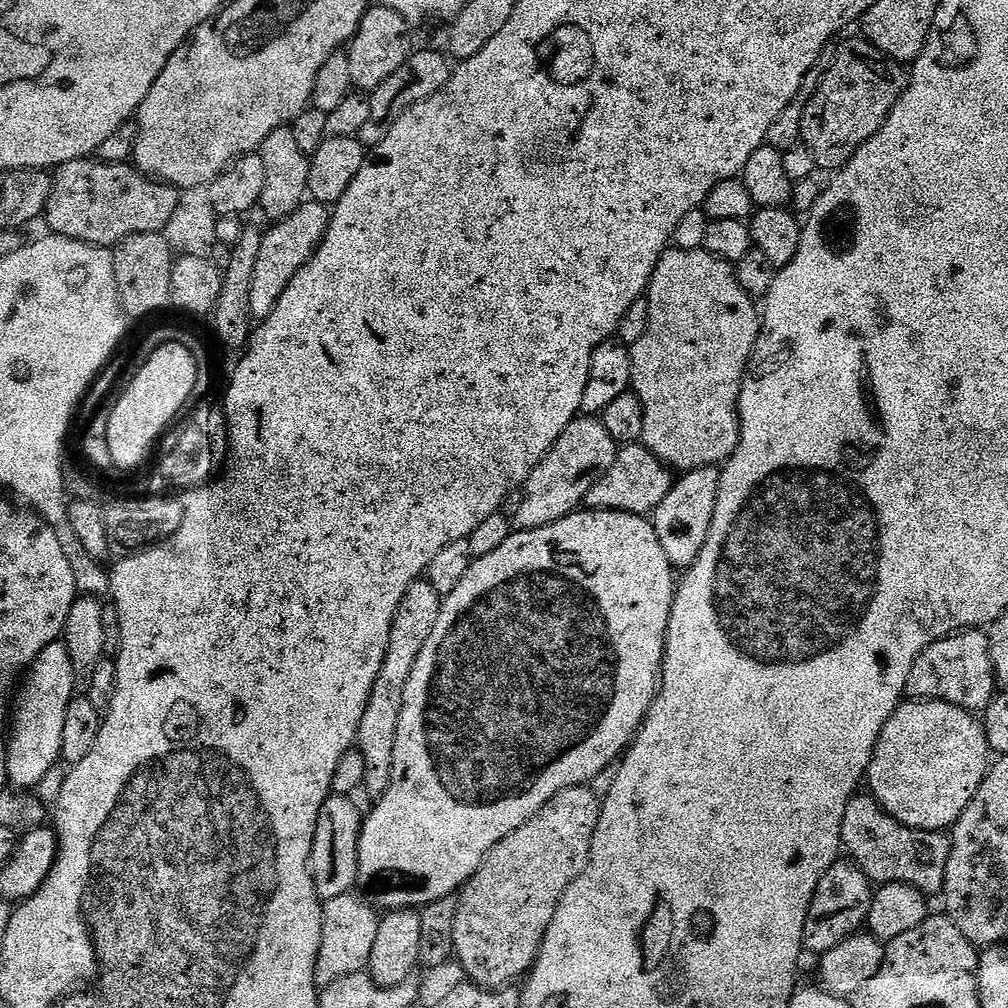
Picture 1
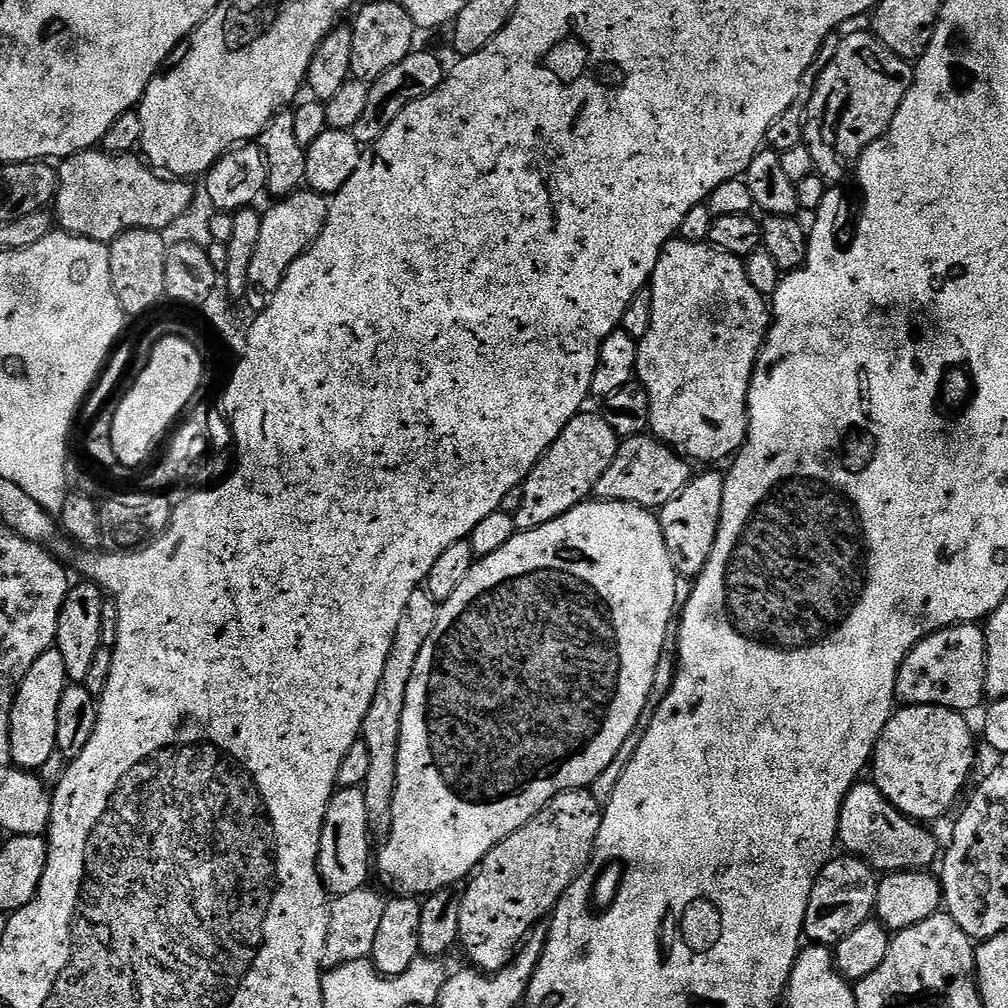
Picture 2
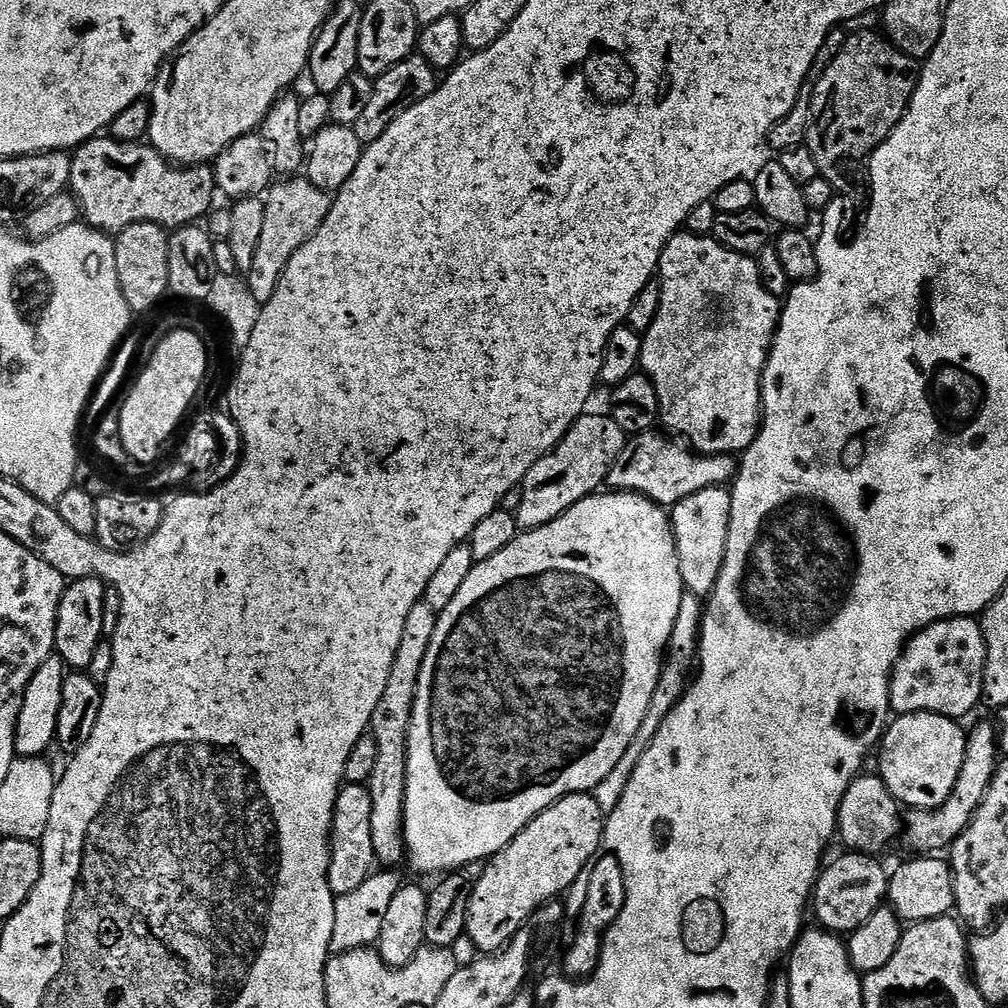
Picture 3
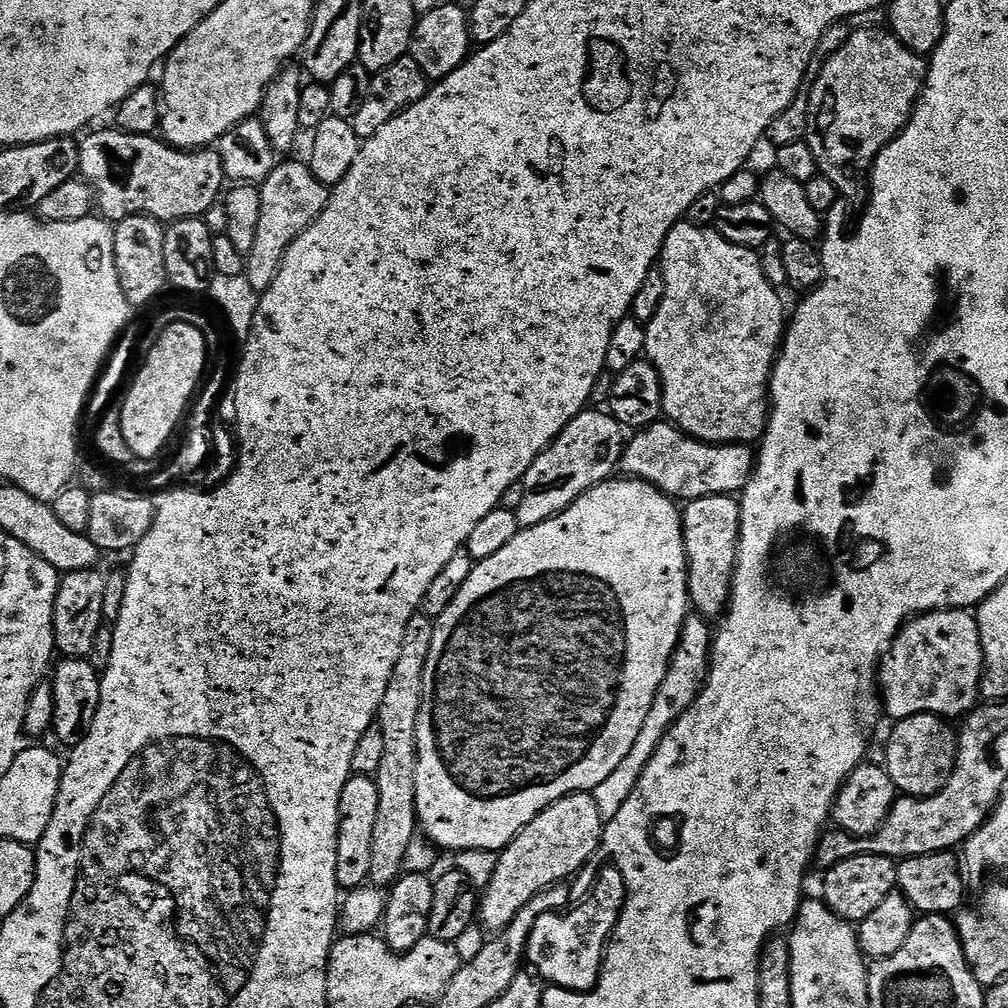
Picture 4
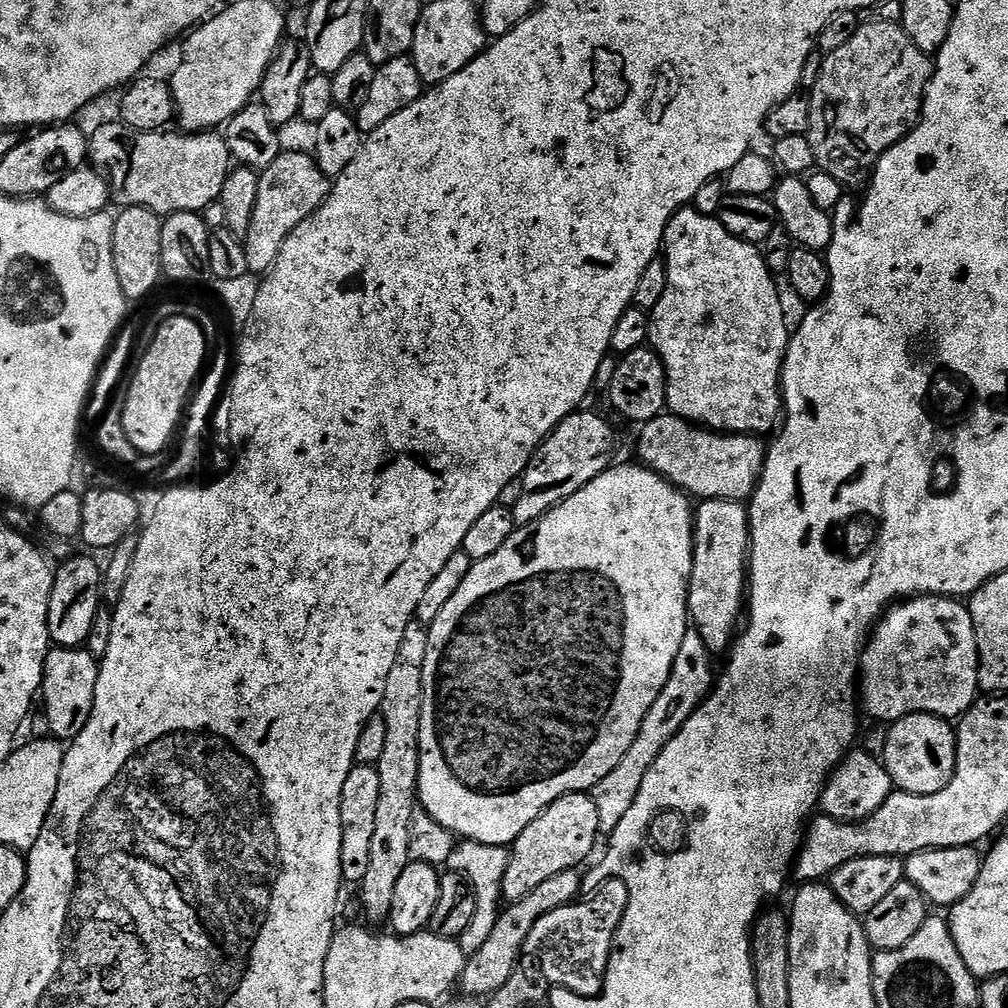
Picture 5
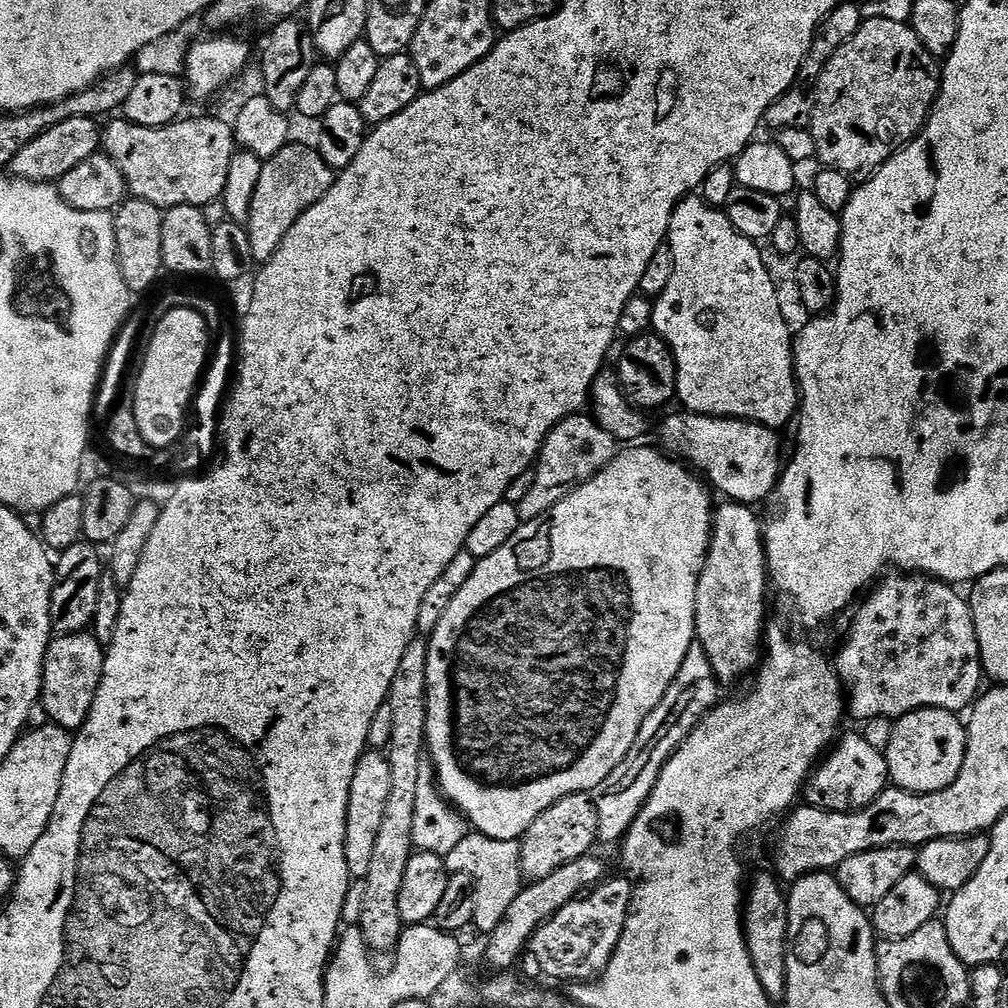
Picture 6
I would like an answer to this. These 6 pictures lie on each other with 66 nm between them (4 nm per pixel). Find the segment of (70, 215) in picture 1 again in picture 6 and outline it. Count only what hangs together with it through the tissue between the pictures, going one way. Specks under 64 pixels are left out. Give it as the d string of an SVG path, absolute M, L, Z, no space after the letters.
M216 116L188 119L181 118L161 128L138 126L123 118L109 119L109 124L103 125L103 155L109 156L118 170L122 170L128 192L135 199L167 210L187 204L203 208L223 197L230 158L238 150L233 125Z

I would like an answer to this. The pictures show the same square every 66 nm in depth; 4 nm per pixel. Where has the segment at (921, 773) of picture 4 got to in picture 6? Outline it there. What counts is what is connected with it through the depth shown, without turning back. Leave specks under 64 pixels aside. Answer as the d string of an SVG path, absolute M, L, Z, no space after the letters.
M920 708L917 712L901 716L893 723L886 753L891 783L897 788L904 788L909 794L942 790L958 778L967 745L968 733L957 713Z

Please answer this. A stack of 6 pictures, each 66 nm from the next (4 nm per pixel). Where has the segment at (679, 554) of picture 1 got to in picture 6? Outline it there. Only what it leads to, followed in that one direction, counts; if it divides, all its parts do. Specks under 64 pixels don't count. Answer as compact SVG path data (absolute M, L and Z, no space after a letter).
M724 502L724 505L715 509L712 518L712 541L708 543L708 557L702 566L702 574L698 578L698 590L696 591L696 640L706 650L706 658L714 670L717 681L740 680L743 676L751 677L757 671L762 659L762 645L766 640L766 623L764 615L768 612L768 596L770 597L770 581L768 579L768 559L764 553L764 530L761 517L756 517L757 509L747 504Z

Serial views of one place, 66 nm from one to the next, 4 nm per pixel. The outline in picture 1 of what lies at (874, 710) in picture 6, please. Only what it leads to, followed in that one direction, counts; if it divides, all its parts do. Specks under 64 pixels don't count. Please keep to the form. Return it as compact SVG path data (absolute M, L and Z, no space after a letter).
M953 632L922 650L918 662L914 662L906 692L913 700L941 700L973 714L983 713L998 692L996 671L990 658L988 632Z

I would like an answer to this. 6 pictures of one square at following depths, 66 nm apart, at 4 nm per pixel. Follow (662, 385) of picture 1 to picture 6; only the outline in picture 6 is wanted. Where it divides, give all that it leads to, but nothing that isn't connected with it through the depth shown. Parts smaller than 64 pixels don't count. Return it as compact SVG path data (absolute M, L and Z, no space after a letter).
M703 195L685 196L670 218L666 243L674 254L674 274L666 290L652 305L651 331L670 346L676 363L676 400L687 411L707 416L749 420L784 430L800 411L800 385L796 382L794 336L786 328L778 304L776 284L764 264L757 241L734 230L727 211L710 206Z

